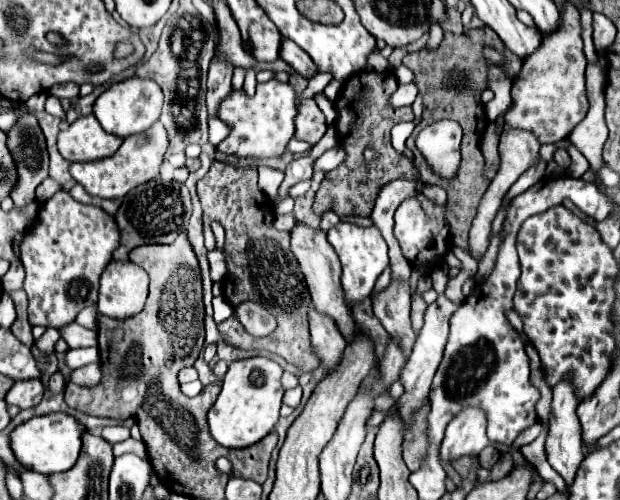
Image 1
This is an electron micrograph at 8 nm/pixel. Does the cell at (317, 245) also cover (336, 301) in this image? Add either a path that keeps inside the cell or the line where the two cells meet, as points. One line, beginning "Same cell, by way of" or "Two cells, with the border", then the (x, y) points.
Same cell, by way of (322, 273)

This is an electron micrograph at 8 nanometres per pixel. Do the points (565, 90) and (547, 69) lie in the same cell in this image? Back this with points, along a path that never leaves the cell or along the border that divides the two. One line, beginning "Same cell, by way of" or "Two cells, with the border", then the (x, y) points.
Same cell, by way of (557, 78)

